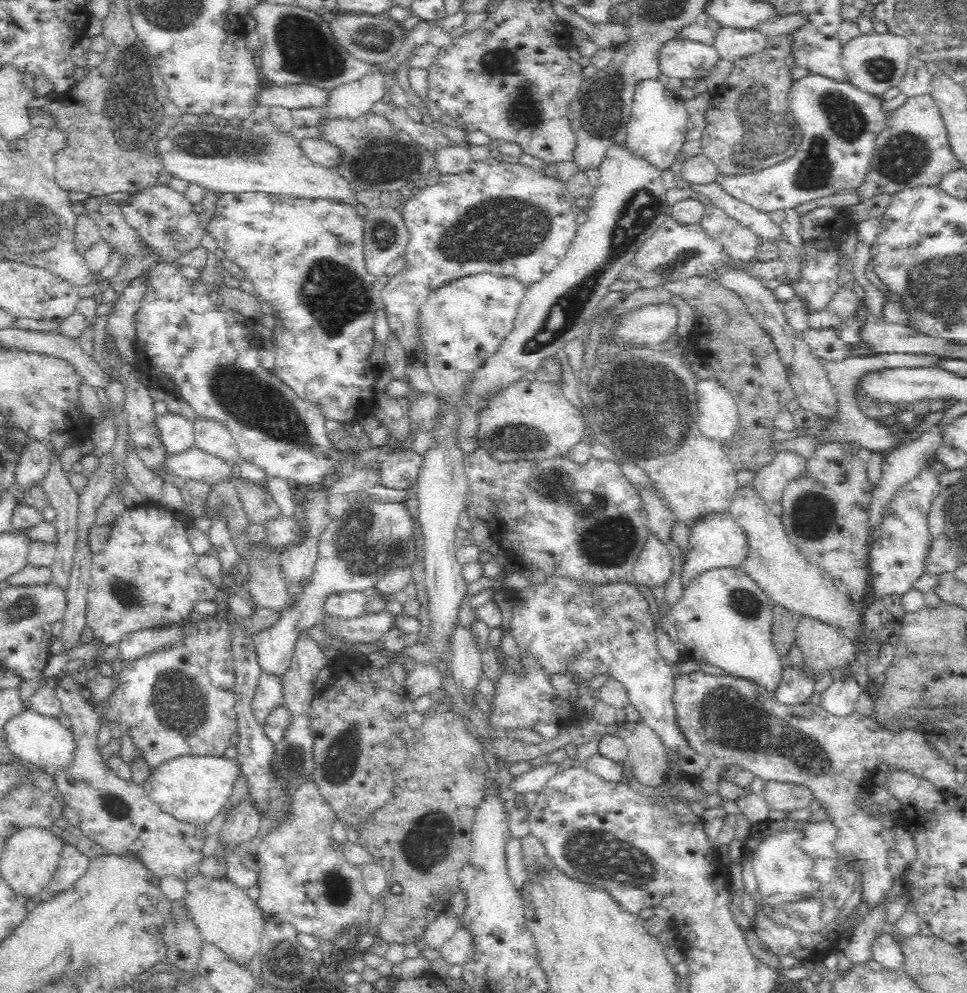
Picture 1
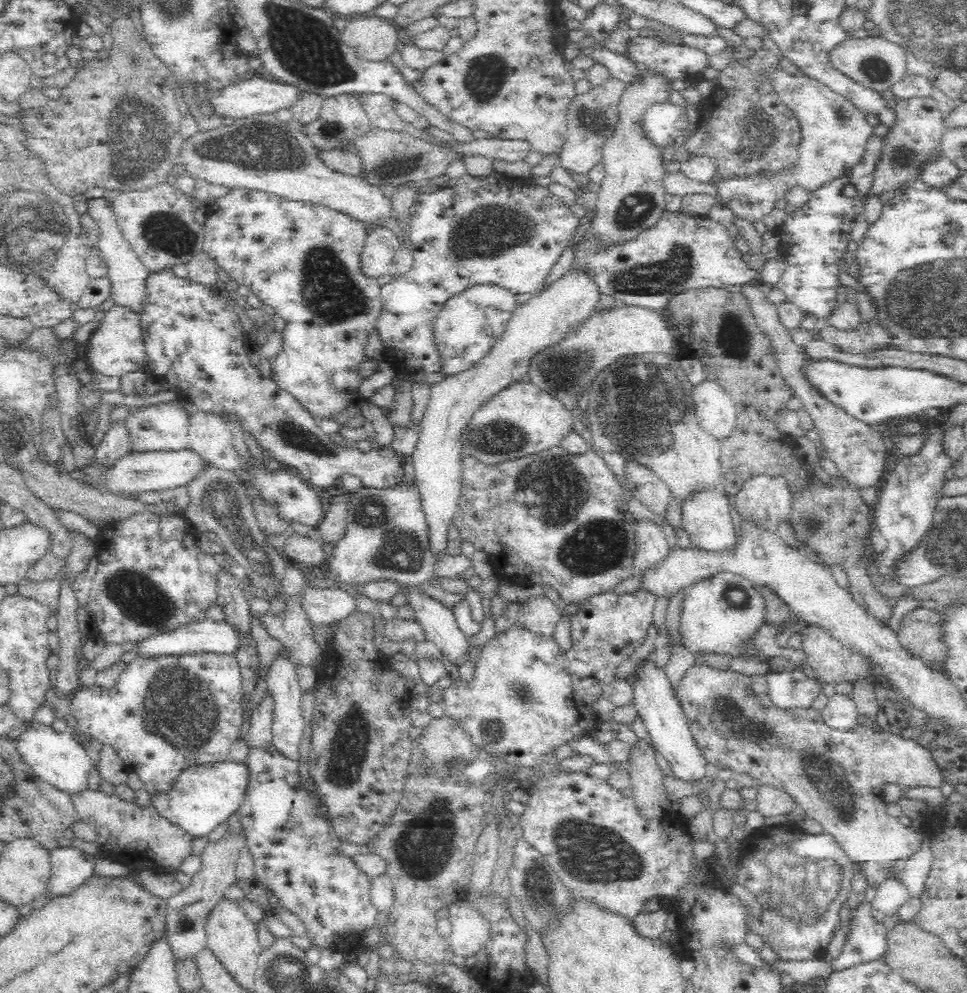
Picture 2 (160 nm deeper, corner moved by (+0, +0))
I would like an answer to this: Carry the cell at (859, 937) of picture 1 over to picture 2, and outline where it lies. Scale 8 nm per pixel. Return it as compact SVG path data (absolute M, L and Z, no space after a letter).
M896 876L886 879L877 886L876 894L871 902L871 918L882 923L897 914L898 908L908 900L908 891L904 883Z

